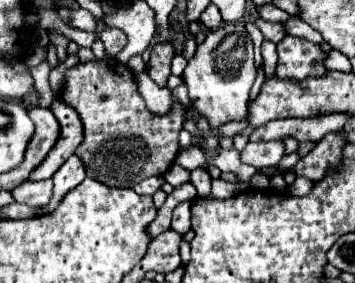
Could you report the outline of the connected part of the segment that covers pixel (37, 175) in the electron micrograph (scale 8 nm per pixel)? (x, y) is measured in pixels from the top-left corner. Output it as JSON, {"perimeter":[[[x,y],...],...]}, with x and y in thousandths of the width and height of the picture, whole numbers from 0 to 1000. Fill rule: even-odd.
{"perimeter":[[[155,343],[144,392],[155,406],[155,420],[166,428],[172,470],[161,505],[149,512],[144,541],[132,541],[132,555],[110,576],[110,590],[87,611],[87,640],[121,640],[121,633],[144,633],[155,618],[155,604],[211,541],[211,527],[223,519],[223,505],[234,498],[234,442],[217,413],[217,392],[194,371],[183,371],[166,343]]]}

